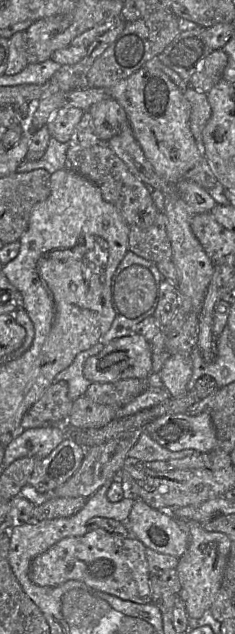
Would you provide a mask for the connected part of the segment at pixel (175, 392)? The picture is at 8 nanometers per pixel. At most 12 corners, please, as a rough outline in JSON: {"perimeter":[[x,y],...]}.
{"perimeter":[[174,354],[159,375],[171,397],[187,391],[190,355]]}

